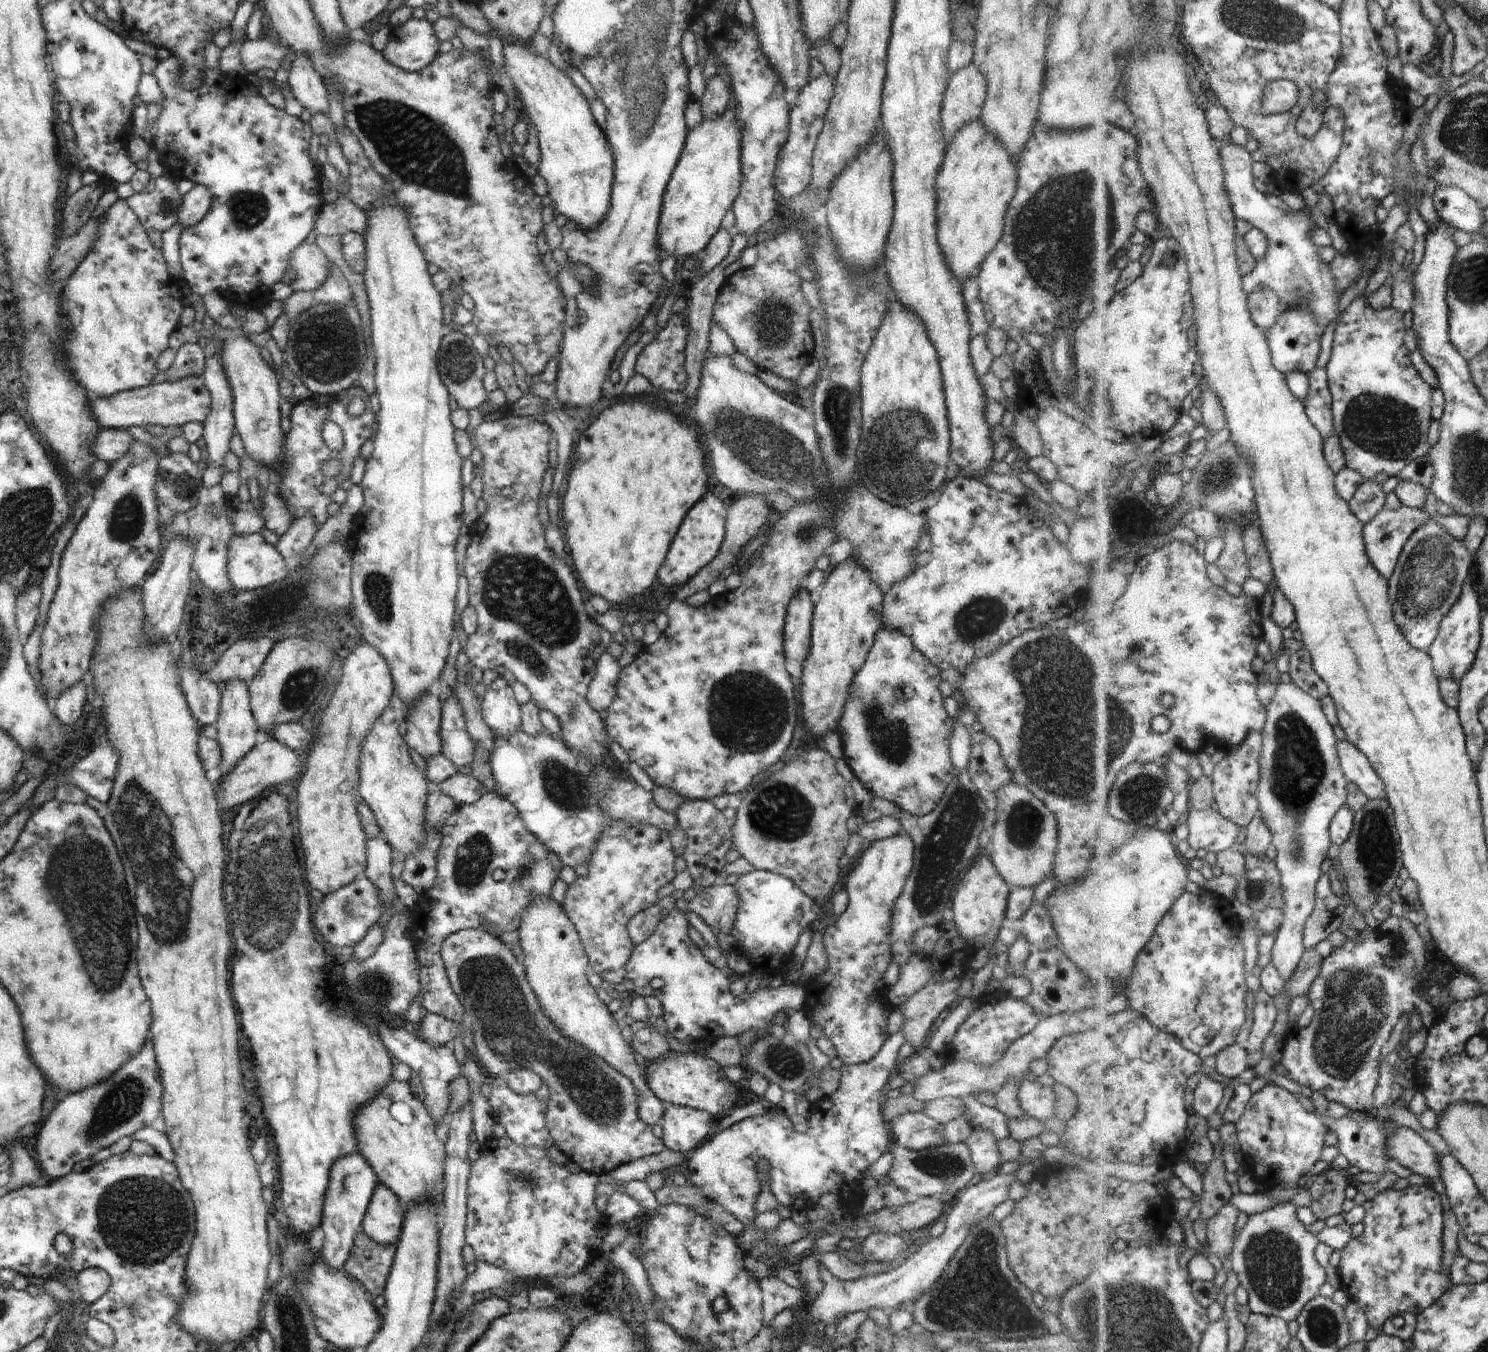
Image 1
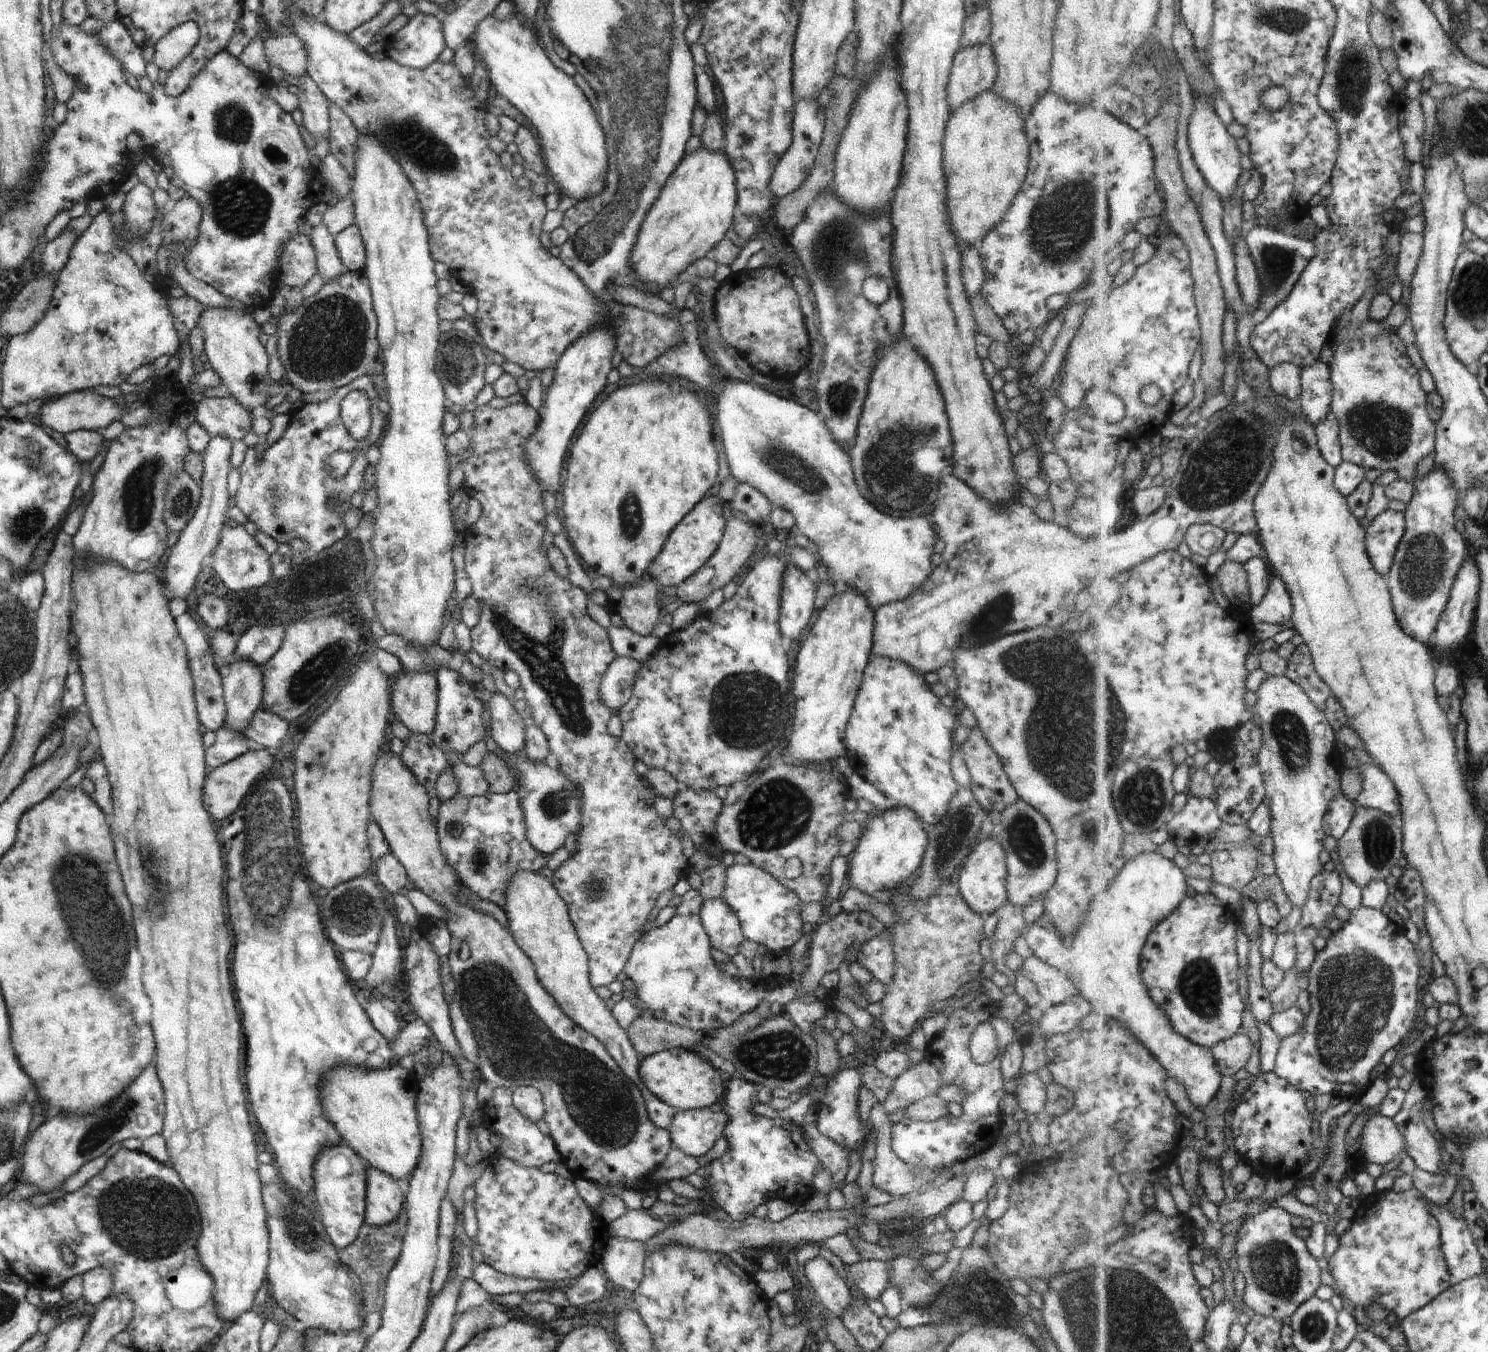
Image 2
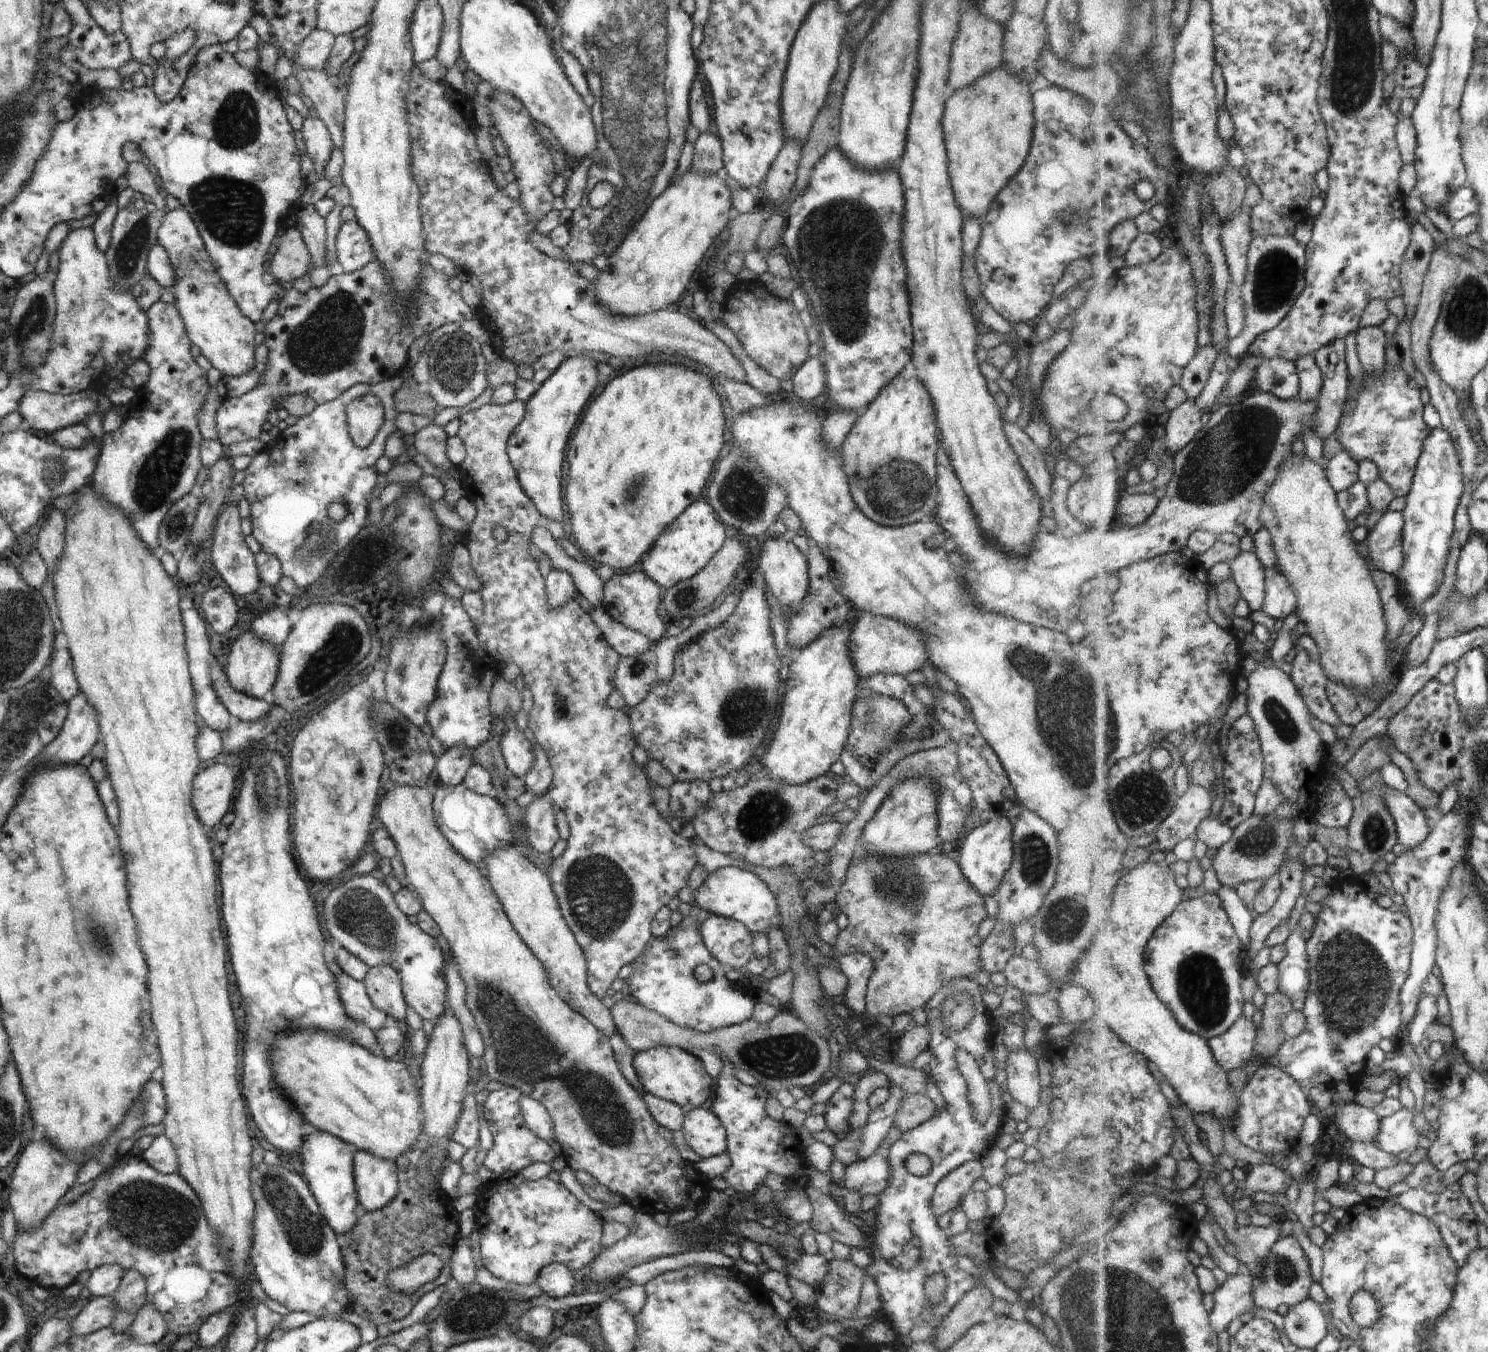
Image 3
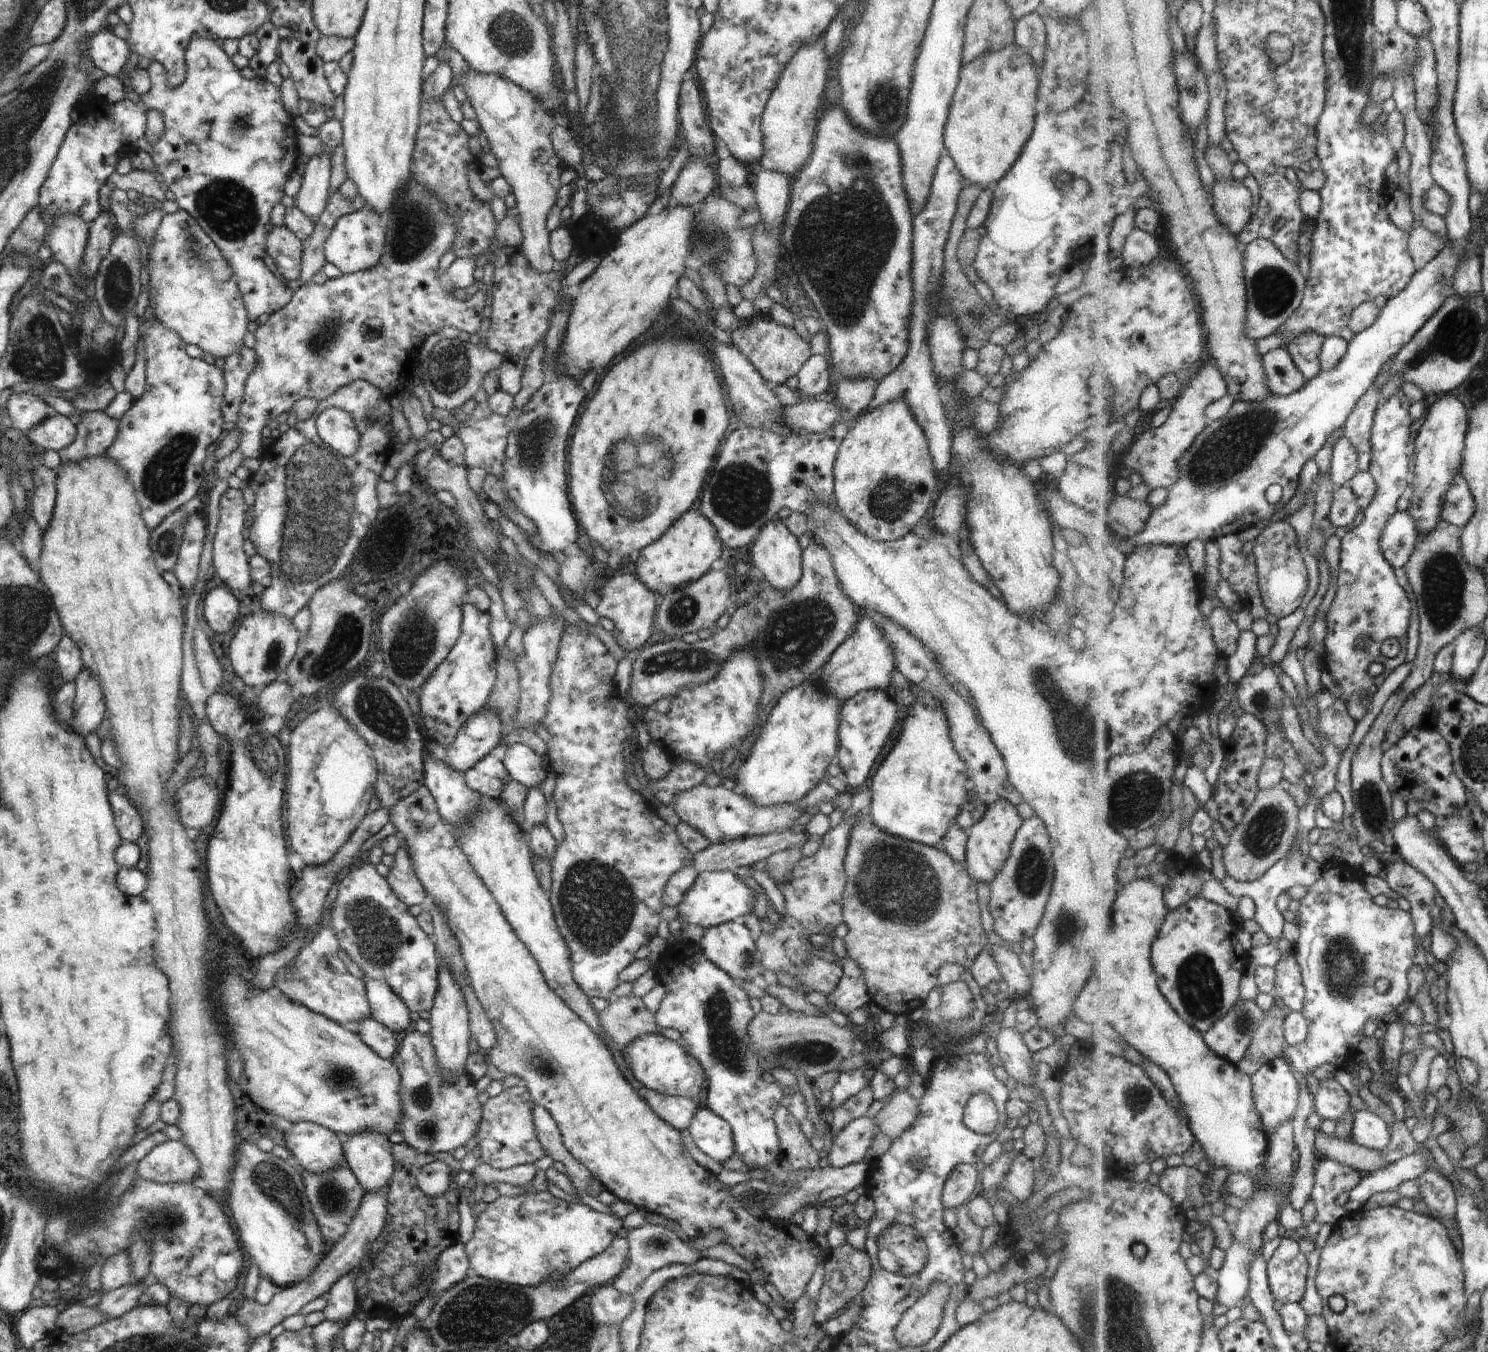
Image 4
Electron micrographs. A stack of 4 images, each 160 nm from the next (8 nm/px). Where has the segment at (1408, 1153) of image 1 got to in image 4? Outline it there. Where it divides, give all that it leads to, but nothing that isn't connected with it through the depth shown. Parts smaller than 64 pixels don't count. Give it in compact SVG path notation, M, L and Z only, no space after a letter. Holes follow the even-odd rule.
M1336 1078L1320 1081L1319 1089L1315 1094L1315 1105L1324 1120L1334 1119L1338 1124L1348 1111L1354 1111L1350 1100L1352 1100L1350 1094Z

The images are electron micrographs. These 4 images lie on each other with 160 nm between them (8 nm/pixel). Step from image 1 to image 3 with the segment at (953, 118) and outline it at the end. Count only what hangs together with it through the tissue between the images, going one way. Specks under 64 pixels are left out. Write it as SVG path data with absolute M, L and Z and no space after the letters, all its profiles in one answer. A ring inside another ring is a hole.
M976 6L964 9L960 16L958 36L956 36L956 40L952 44L952 52L950 52L950 74L947 81L950 92L962 90L962 88L974 84L978 78L986 76L988 72L994 72L996 68L1004 66L1002 28L1002 25L982 16Z

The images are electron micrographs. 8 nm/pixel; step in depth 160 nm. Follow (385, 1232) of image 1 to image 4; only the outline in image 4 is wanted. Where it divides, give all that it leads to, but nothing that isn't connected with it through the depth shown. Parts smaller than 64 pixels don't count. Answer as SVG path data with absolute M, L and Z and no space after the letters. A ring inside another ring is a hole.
M375 1130L346 1135L343 1156L365 1192L390 1186L394 1172L391 1145L386 1135Z

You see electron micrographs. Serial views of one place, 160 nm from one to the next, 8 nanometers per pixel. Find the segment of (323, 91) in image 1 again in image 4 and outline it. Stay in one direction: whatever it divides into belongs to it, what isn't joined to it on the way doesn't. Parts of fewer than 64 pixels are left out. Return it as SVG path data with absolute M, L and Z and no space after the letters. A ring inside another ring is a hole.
M329 154L311 158L302 168L303 179L299 192L293 196L295 205L314 223L326 208L329 190L331 164Z

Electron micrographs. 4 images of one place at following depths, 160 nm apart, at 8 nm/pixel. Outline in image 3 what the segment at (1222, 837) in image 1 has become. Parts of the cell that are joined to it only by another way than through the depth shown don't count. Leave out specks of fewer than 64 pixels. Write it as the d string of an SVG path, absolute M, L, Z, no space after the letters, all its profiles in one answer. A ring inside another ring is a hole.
M1190 784L1190 788L1180 797L1171 815L1156 831L1157 842L1154 851L1172 852L1184 840L1201 840L1200 828L1206 820L1213 819L1211 790Z

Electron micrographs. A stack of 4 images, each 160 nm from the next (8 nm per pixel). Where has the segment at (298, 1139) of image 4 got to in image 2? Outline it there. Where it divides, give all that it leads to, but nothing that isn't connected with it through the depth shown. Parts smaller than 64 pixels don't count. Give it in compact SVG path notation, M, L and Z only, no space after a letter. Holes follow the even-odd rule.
M338 1143L333 1147L321 1148L313 1164L313 1189L316 1194L317 1216L326 1229L330 1242L337 1250L356 1240L359 1228L365 1222L365 1196L366 1196L367 1164L361 1156L354 1152L347 1144Z

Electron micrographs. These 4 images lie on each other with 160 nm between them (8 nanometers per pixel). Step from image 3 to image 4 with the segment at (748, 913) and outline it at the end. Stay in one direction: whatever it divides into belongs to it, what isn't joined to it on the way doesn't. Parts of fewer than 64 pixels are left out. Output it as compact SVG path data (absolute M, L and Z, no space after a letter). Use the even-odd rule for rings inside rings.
M702 871L683 895L682 902L677 905L678 916L681 921L710 928L734 920L740 920L744 914L752 913L756 900L752 898L754 889L744 885L733 872L730 871Z

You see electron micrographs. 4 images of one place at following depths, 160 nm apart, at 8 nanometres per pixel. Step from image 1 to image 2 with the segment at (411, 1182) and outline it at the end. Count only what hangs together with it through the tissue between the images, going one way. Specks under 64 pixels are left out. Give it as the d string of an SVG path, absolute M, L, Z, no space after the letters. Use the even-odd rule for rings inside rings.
M397 1061L384 1070L360 1068L354 1065L332 1067L321 1078L319 1092L325 1117L334 1125L346 1144L357 1152L367 1165L376 1167L398 1182L405 1184L416 1168L422 1152L421 1132L416 1110L418 1078L413 1070L405 1069Z

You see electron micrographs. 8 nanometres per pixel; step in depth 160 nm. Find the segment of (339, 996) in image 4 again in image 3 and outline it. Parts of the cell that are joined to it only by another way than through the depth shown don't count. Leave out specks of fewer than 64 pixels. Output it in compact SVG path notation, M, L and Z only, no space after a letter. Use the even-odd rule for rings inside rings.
M328 964L328 968L336 978L338 994L340 994L340 1000L342 1000L342 1006L344 1006L346 1014L352 1020L366 1024L374 1032L384 1028L384 1023L388 1016L372 1004L366 990L364 990L364 984L354 982L336 964Z

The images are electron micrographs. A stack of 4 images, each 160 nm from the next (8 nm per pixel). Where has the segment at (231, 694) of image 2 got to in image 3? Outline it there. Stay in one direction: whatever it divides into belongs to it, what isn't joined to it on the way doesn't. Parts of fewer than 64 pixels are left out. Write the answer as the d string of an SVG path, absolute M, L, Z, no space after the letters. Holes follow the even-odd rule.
M252 632L242 634L240 638L232 644L232 650L228 656L228 664L224 668L226 678L230 686L250 698L262 700L274 686L276 676L278 676L278 662L280 661L279 649L274 648L272 644L258 640Z

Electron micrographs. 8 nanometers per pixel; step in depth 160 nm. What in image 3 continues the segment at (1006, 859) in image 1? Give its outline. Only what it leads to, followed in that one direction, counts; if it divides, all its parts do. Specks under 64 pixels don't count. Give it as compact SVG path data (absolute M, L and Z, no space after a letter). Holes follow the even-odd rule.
M1025 807L1012 822L1012 863L1006 876L1002 878L998 892L994 894L994 900L998 903L997 920L1016 927L1022 922L1034 919L1055 884L1059 864L1056 834L1048 822Z

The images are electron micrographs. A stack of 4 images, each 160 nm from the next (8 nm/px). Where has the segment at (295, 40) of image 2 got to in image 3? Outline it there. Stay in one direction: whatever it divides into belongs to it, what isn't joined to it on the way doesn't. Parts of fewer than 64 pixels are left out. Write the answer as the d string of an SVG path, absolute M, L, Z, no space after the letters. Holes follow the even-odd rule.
M315 29L298 44L294 52L294 66L300 70L324 70L331 57L334 42L334 36Z

